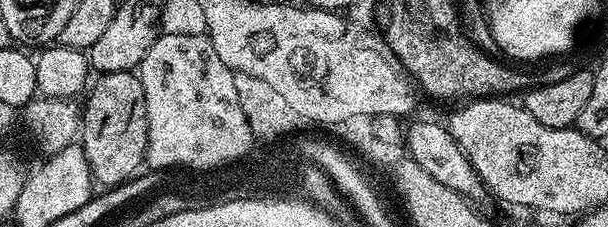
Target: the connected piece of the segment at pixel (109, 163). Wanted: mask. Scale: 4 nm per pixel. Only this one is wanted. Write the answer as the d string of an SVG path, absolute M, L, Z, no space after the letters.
M133 71L100 74L97 79L87 91L88 103L82 106L82 145L93 179L99 185L101 182L101 187L111 188L129 181L141 169L139 166L145 165L148 157L146 96Z

